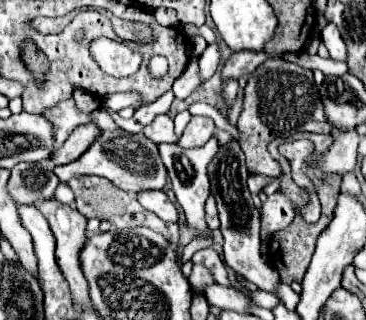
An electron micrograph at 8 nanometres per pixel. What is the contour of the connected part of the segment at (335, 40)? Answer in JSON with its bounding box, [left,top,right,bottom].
[321,22,347,60]

